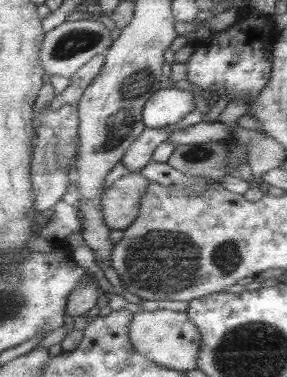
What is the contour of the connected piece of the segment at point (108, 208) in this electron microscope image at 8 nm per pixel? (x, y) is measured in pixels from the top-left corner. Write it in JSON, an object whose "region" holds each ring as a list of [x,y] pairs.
{"region":[[[128,173],[103,193],[103,218],[115,235],[123,232],[137,218],[149,183],[141,173]]]}

